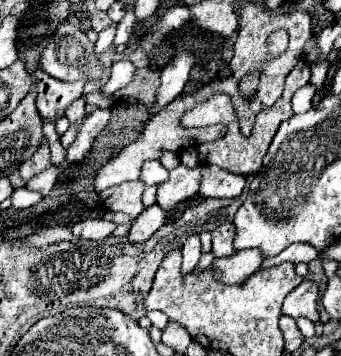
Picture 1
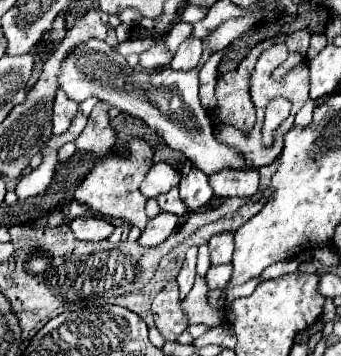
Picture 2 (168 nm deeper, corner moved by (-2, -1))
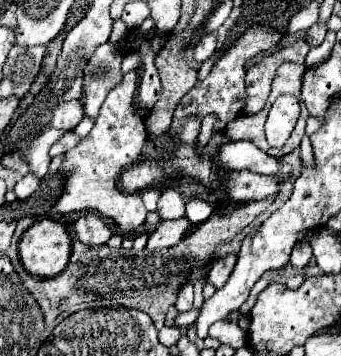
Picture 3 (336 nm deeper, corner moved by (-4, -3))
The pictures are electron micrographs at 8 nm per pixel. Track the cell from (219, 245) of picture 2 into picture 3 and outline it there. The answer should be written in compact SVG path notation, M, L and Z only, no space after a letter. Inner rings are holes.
M226 255L226 257L216 259L212 269L208 271L208 283L212 283L216 289L220 289L228 281L230 273L234 271L234 265L236 265L236 257L234 255Z

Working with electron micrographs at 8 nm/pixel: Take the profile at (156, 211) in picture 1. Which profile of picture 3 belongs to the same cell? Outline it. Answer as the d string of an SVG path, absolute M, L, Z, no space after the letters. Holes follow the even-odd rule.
M186 217L176 221L160 221L156 231L148 237L146 249L156 251L162 247L174 247L176 243L180 243L180 239L186 235L188 229L190 229L190 221Z

